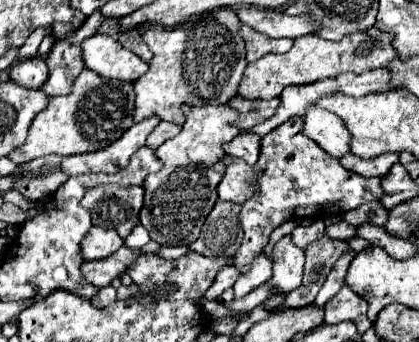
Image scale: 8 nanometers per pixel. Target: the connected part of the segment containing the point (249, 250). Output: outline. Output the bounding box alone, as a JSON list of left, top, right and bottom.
[234,116,386,274]

